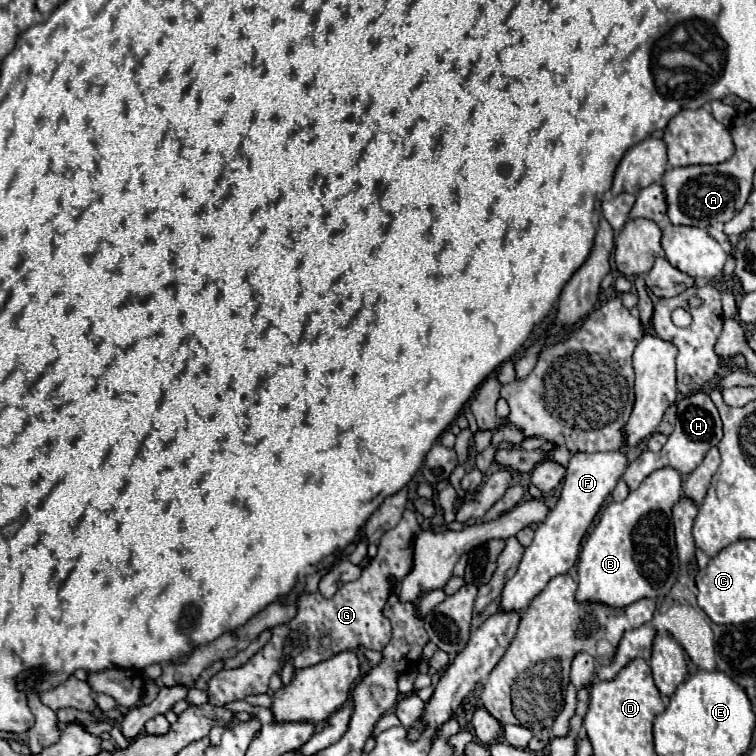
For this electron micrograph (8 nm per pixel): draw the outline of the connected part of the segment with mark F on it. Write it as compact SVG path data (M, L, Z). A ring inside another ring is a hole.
M606 451L606 453L576 453L572 455L566 477L562 485L560 499L554 509L546 515L534 533L532 543L526 547L516 575L506 583L502 591L502 609L504 611L522 611L556 575L568 573L578 559L580 543L592 525L598 509L606 497L614 491L618 479L622 477L628 465L628 455L624 451Z

